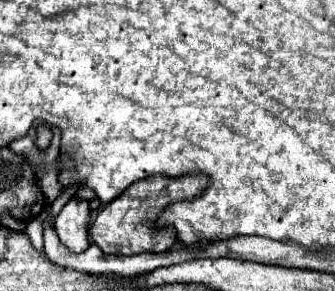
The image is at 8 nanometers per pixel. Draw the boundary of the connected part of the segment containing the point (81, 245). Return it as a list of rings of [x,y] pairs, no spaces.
[[[71,199],[55,219],[55,229],[65,247],[75,253],[85,251],[91,245],[89,239],[91,209],[85,199]]]

